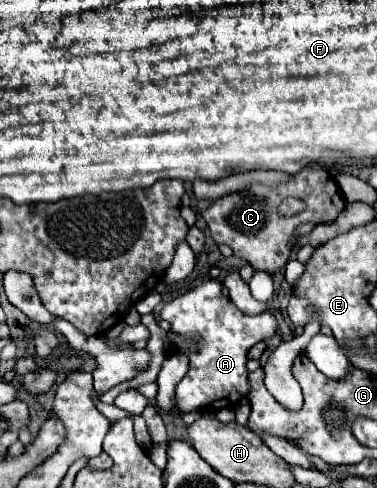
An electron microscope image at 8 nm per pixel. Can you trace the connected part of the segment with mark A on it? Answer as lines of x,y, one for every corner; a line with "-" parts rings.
204,281
190,293
178,295
160,311
160,319
170,323
172,333
178,333
196,345
196,351
190,347
174,347
190,361
188,373
176,387
176,399
182,413
196,409
218,411
224,407
234,407
240,399
248,397
250,383
246,355
258,341
270,339
278,331
276,317
270,311
260,315
242,313
232,301
222,295
222,283
218,281

